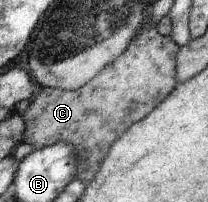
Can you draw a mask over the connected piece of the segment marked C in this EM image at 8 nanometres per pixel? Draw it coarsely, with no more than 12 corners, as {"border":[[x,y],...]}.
{"border":[[147,20],[85,87],[43,87],[34,150],[73,144],[89,185],[178,84],[180,47]]}

